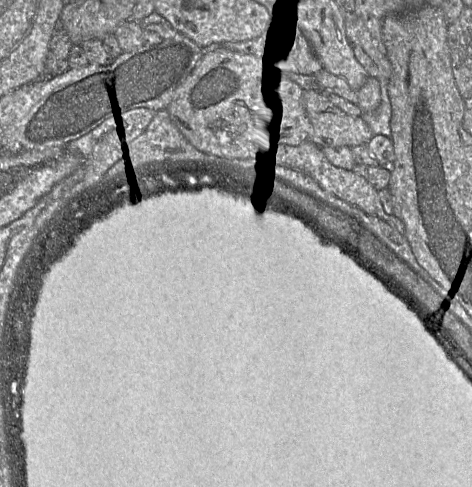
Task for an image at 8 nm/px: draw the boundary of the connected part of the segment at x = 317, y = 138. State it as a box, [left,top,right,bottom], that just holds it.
[303,88,374,147]

